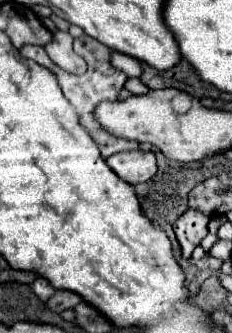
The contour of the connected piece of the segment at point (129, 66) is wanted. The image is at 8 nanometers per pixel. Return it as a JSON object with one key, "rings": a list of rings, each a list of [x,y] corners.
{"rings":[[[111,50],[111,66],[123,70],[127,76],[139,76],[139,74],[141,74],[141,66],[139,66],[137,60],[133,60],[133,58],[127,56],[127,54],[113,52],[113,50]]]}

